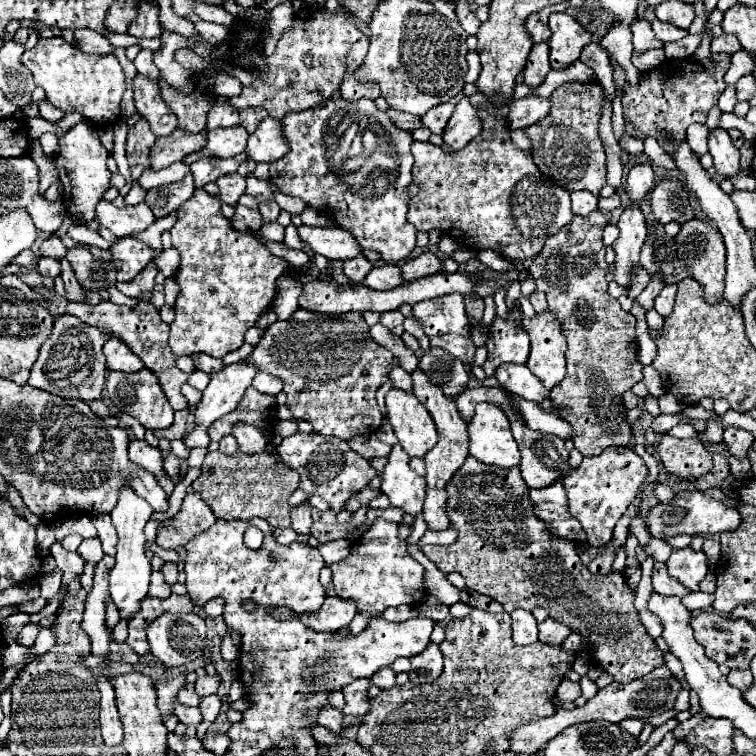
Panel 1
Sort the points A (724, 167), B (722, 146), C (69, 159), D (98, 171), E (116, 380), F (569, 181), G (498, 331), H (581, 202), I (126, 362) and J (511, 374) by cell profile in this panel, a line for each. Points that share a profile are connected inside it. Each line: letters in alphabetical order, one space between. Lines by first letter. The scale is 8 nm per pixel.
A B
C D
E
F
G
H
I
J

